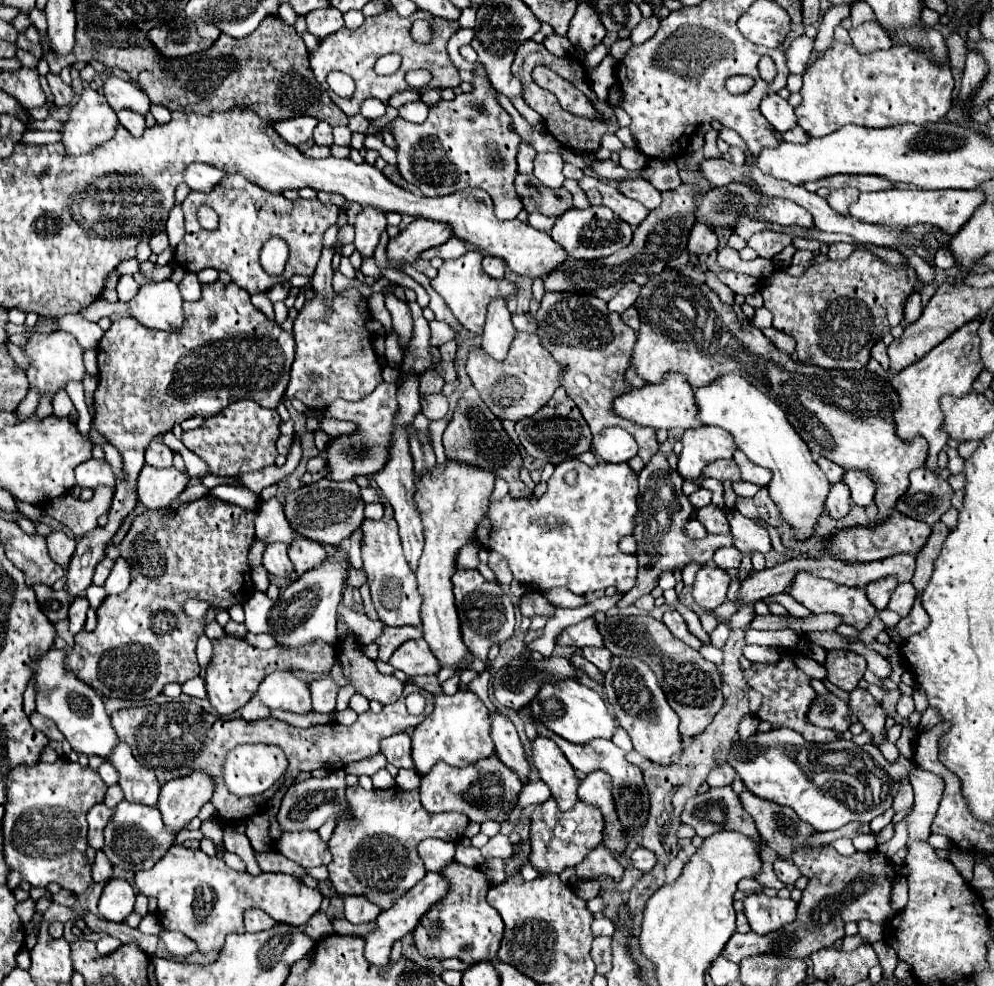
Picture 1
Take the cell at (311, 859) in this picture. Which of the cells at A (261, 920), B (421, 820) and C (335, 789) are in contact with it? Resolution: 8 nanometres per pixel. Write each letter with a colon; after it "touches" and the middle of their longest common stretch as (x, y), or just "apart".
A: apart
B: touches (330, 853)
C: touches (300, 830)

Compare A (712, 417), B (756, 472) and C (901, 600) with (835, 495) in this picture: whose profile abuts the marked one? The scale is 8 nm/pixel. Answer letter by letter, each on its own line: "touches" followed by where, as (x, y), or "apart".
A: touches (827, 497)
B: apart
C: apart

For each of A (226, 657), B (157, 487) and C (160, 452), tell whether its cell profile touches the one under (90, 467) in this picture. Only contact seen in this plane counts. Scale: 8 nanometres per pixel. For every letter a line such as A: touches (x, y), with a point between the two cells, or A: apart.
A: apart
B: apart
C: apart

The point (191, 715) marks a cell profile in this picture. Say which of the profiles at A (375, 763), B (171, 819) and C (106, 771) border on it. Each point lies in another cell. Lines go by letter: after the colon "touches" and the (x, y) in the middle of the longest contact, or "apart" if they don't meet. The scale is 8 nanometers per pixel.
A: touches (362, 760)
B: touches (196, 771)
C: apart

